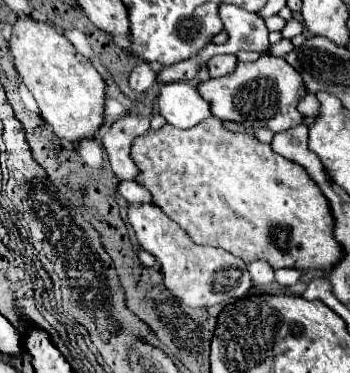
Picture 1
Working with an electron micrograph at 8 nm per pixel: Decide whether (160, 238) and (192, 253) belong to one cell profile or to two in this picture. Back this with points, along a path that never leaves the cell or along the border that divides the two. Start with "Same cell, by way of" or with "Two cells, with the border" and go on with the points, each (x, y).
Same cell, by way of (175, 251)

